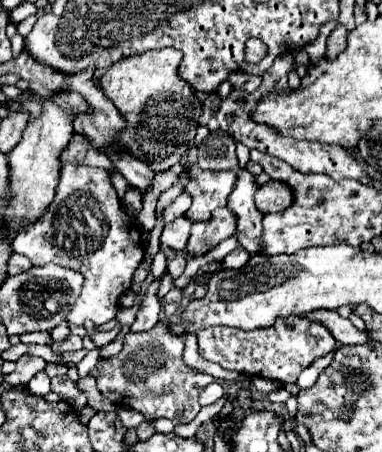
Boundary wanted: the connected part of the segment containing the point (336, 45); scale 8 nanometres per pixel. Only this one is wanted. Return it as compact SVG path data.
M338 25L332 33L330 33L330 37L328 37L328 55L326 55L326 59L336 59L336 55L344 49L344 45L346 45L346 27L344 25Z

